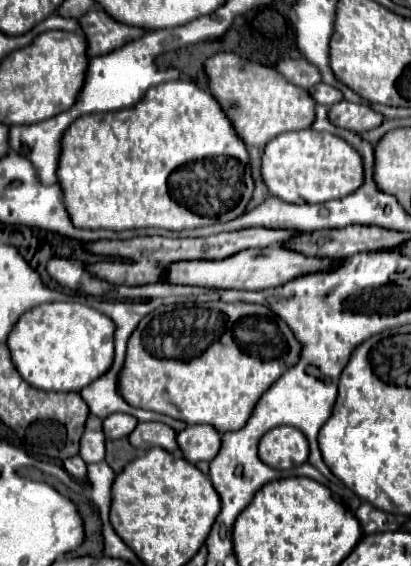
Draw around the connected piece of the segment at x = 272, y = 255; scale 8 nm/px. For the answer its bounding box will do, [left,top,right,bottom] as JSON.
[164,246,332,290]

